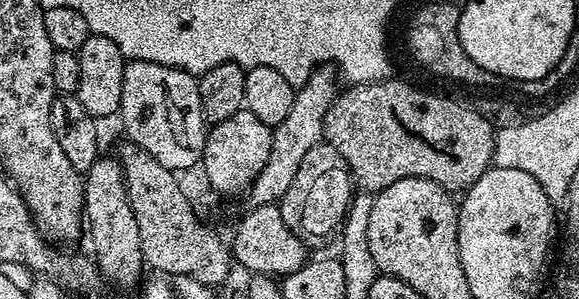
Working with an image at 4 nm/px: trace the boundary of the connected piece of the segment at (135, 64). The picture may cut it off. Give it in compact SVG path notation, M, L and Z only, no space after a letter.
M132 60L124 63L121 106L117 113L123 119L126 139L141 146L145 154L153 154L161 166L176 174L200 163L207 141L208 125L203 118L199 81L180 68L161 66L157 62Z

